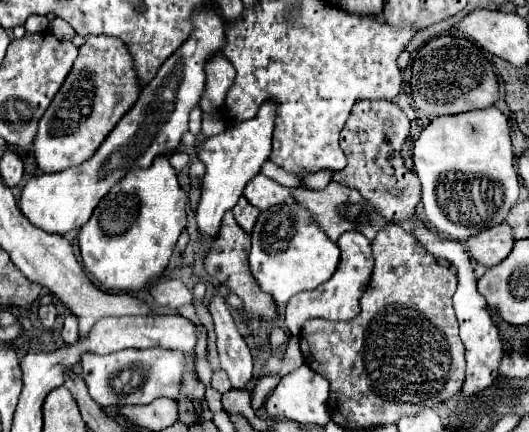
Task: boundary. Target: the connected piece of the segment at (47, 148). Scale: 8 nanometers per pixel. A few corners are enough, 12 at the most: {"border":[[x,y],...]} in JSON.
{"border":[[86,36],[40,118],[42,172],[88,160],[136,104],[128,46]]}

